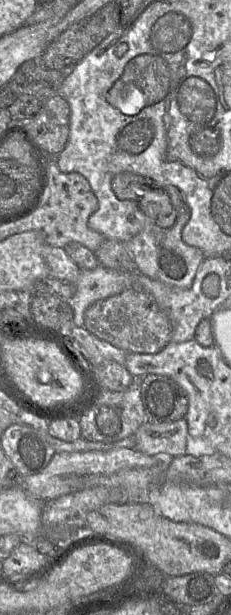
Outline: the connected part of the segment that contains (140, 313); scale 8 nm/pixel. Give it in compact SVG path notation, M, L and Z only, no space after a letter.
M127 288L119 294L98 300L87 308L84 327L113 346L132 353L154 354L172 340L172 323L155 299L144 291Z

